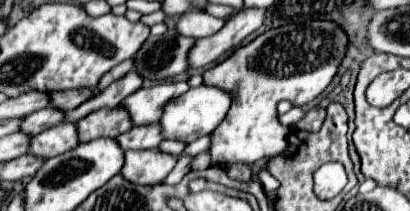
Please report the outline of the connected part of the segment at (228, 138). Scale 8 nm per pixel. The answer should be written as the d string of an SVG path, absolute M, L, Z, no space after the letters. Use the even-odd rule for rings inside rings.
M312 20L306 24L290 24L290 26L272 28L264 34L260 34L258 38L254 38L250 44L240 46L218 66L208 68L204 72L204 84L226 90L232 96L232 104L228 108L226 118L218 124L218 128L214 128L210 132L210 148L208 148L210 166L226 168L226 166L232 166L238 162L254 164L256 160L282 154L287 148L287 138L291 130L278 121L276 104L280 100L290 100L292 104L302 106L302 104L314 100L332 82L344 54L346 54L344 30L338 24L328 22L328 20Z

